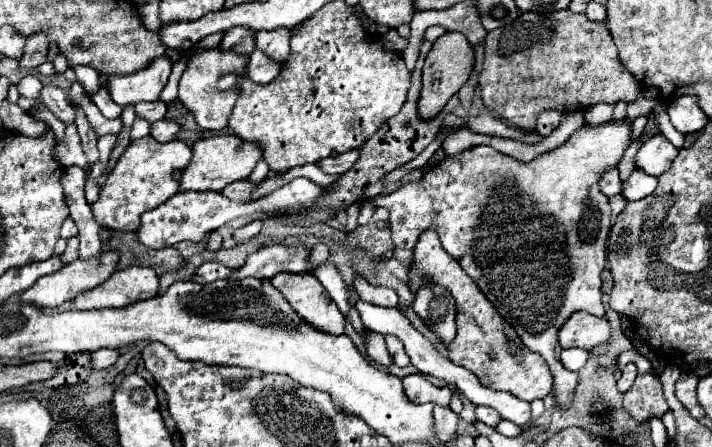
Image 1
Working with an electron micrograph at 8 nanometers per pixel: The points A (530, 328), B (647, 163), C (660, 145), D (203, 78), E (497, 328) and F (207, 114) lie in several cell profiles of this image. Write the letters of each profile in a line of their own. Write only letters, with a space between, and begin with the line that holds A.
A
B C
D F
E

